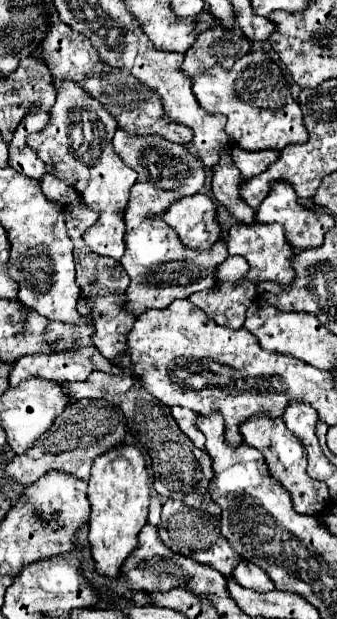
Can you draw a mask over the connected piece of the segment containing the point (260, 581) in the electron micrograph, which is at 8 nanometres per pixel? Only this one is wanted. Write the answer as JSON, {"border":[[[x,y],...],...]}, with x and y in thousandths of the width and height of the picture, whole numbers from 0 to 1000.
{"border":[[[718,905],[688,934],[718,947],[718,950],[736,950],[736,953],[754,953],[754,956],[801,956],[813,950],[813,940],[789,931],[789,924],[777,924],[777,918],[766,918],[760,911],[742,911],[736,905]]]}

